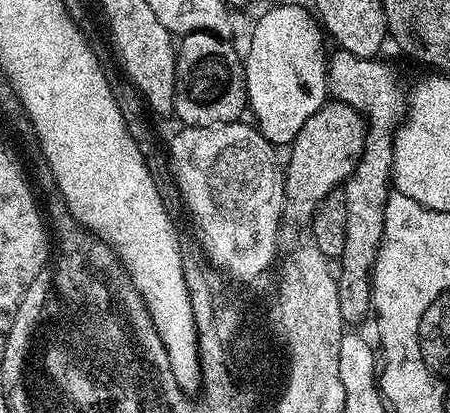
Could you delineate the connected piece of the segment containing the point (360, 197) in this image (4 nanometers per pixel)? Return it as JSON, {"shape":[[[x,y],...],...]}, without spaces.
{"shape":[[[336,49],[334,53],[330,55],[327,67],[330,97],[359,111],[367,124],[367,139],[361,160],[341,187],[347,209],[347,232],[345,252],[337,259],[337,301],[341,303],[344,323],[351,324],[365,321],[367,314],[369,318],[373,310],[371,269],[375,267],[379,241],[383,239],[387,196],[393,190],[391,160],[395,132],[407,113],[409,94],[406,89],[403,91],[399,74],[393,67],[386,66],[380,60],[358,58],[348,50]]]}

